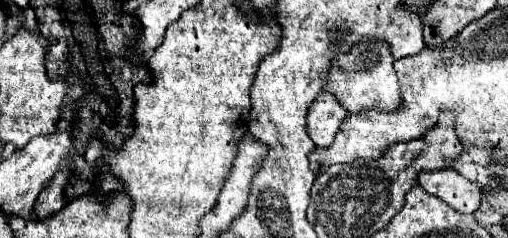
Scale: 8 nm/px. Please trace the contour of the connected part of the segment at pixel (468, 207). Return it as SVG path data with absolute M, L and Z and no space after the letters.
M439 168L433 172L419 172L419 186L439 200L447 202L451 208L463 214L473 214L481 204L481 188L469 182L451 168Z

